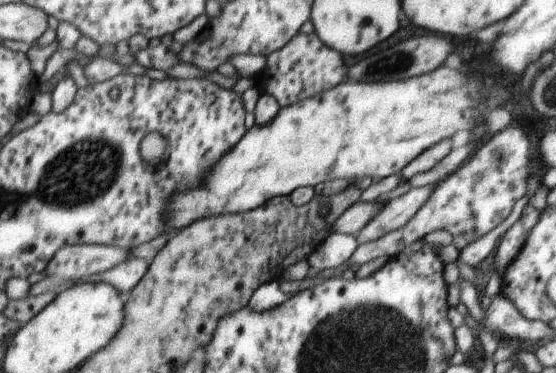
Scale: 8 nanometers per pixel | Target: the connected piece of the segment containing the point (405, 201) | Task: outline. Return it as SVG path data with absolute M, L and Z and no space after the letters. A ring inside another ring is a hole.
M433 185L413 187L403 196L387 201L387 206L355 235L357 244L367 244L367 242L379 240L397 228L403 228L412 216L417 214L419 208L429 200L433 190Z

